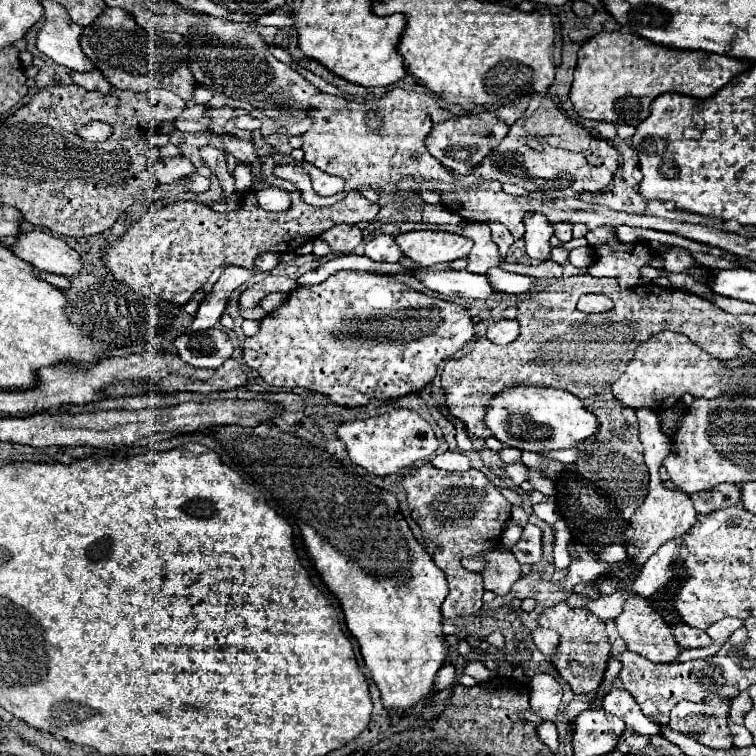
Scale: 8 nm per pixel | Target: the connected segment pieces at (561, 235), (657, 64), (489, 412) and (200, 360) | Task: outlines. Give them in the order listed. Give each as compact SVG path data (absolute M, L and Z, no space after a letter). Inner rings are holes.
M558 222L554 226L554 236L560 240L560 242L570 242L572 240L572 224L570 222Z
M600 32L578 50L570 100L582 118L638 126L650 116L650 104L656 96L678 92L694 98L710 98L746 68L746 62L730 56L664 48L636 34Z
M518 384L504 388L500 394L488 400L484 424L492 430L494 438L506 446L530 452L574 448L578 442L592 436L598 428L594 414L590 414L582 402L566 390Z
M220 328L182 334L174 340L178 356L196 368L218 368L232 356L232 342Z

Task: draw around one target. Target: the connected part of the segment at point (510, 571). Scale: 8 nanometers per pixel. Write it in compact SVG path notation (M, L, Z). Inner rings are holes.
M504 546L464 558L462 566L470 572L480 572L484 588L496 596L506 596L512 590L512 584L520 578L520 564Z

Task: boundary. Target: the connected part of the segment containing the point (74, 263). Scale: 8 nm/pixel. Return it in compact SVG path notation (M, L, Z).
M20 232L18 240L8 246L18 258L32 264L36 270L72 276L80 272L80 256L64 240L42 232Z

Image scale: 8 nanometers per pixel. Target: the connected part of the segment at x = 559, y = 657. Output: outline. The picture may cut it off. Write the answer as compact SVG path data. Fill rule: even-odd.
M558 602L552 608L546 608L538 618L538 626L552 628L560 634L558 652L552 656L552 664L558 674L572 686L574 694L592 694L604 676L604 668L608 664L608 656L612 654L612 644L606 636L606 624L596 618L588 608L570 608L566 602ZM558 610L566 610L558 614Z

